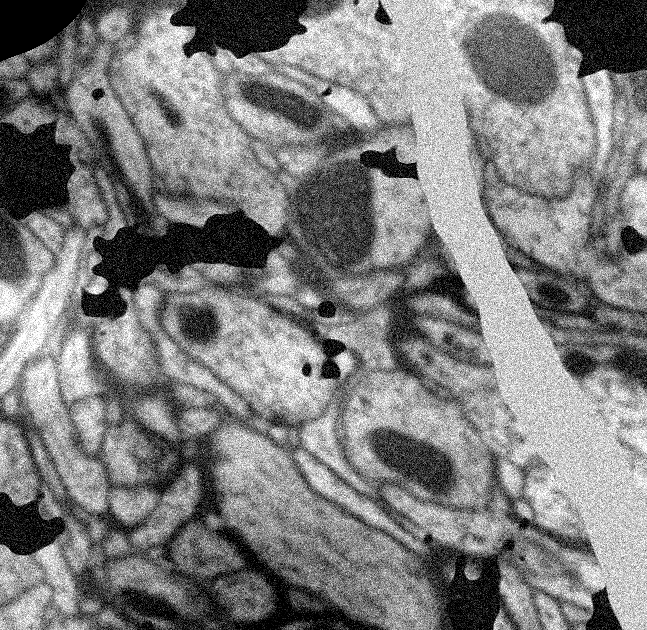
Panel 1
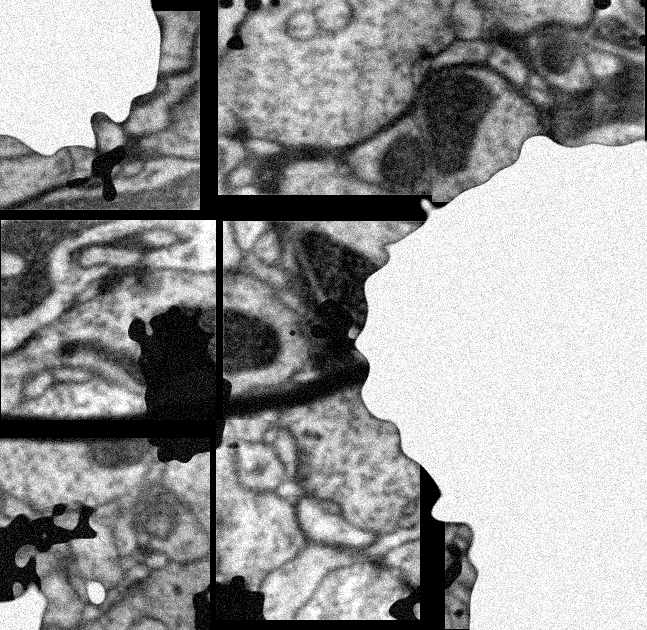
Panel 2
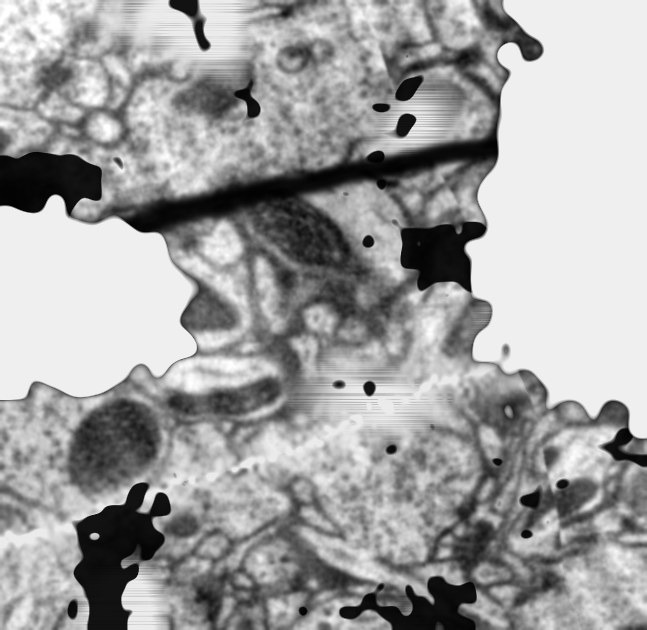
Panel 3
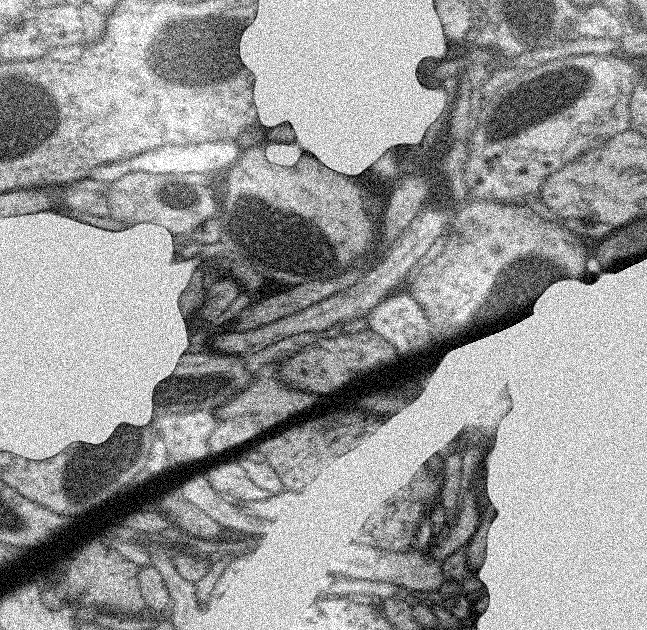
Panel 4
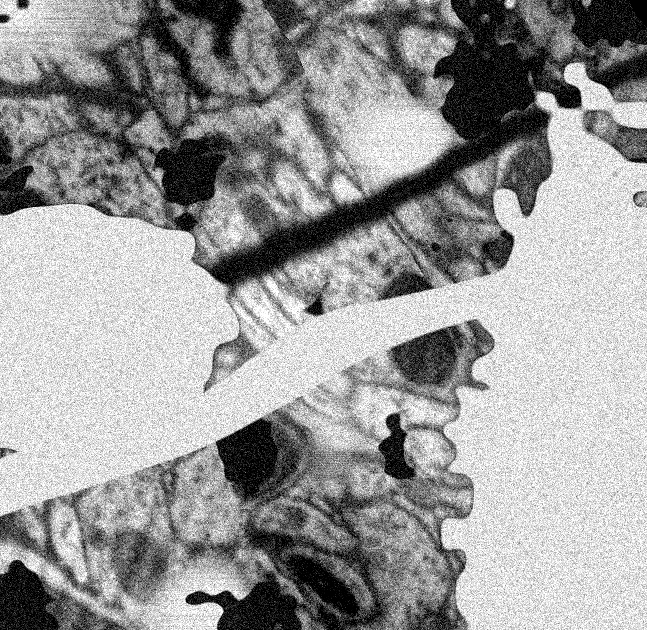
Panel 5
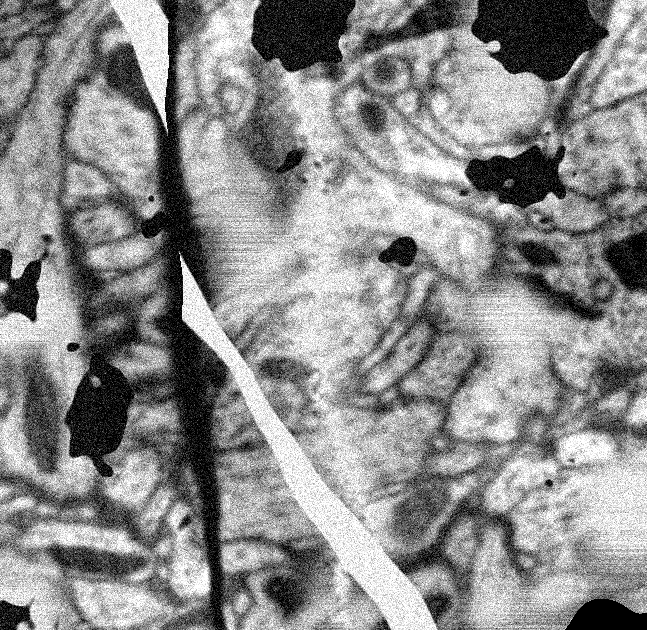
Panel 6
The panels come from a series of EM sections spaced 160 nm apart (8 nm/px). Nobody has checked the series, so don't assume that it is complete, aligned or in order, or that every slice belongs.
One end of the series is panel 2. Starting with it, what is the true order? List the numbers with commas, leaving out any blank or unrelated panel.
2, 3, 4, 1, 5, 6

